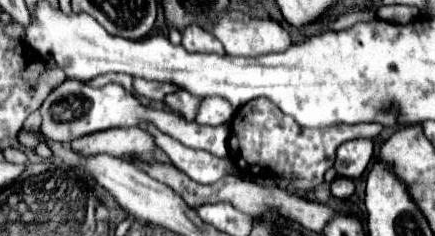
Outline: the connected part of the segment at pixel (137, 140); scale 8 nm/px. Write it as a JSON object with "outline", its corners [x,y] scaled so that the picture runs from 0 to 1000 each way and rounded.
{"outline":[[[257,542],[234,551],[221,568],[202,568],[189,585],[175,585],[161,602],[166,627],[193,661],[211,653],[257,653],[257,661],[299,661],[322,653],[331,669],[345,669],[354,636],[363,627],[354,602],[354,576],[326,542]]]}

